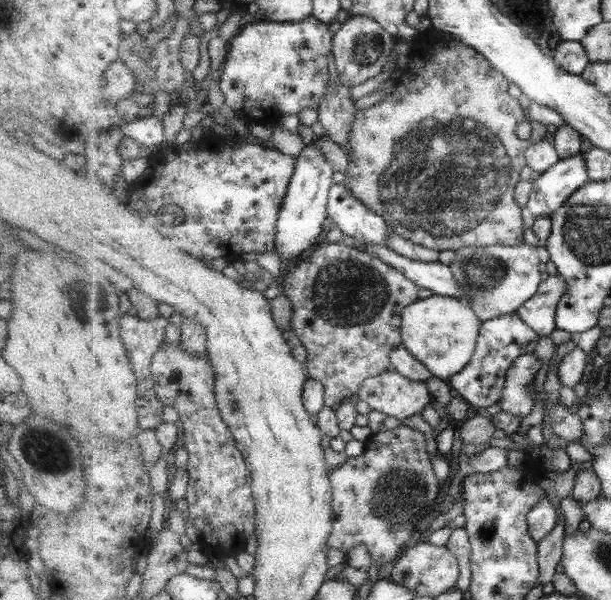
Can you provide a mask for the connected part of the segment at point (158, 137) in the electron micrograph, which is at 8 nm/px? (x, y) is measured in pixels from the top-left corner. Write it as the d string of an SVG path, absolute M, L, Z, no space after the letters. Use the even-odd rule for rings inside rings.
M146 116L129 124L121 124L124 137L133 138L149 149L162 147L165 141L164 118Z

